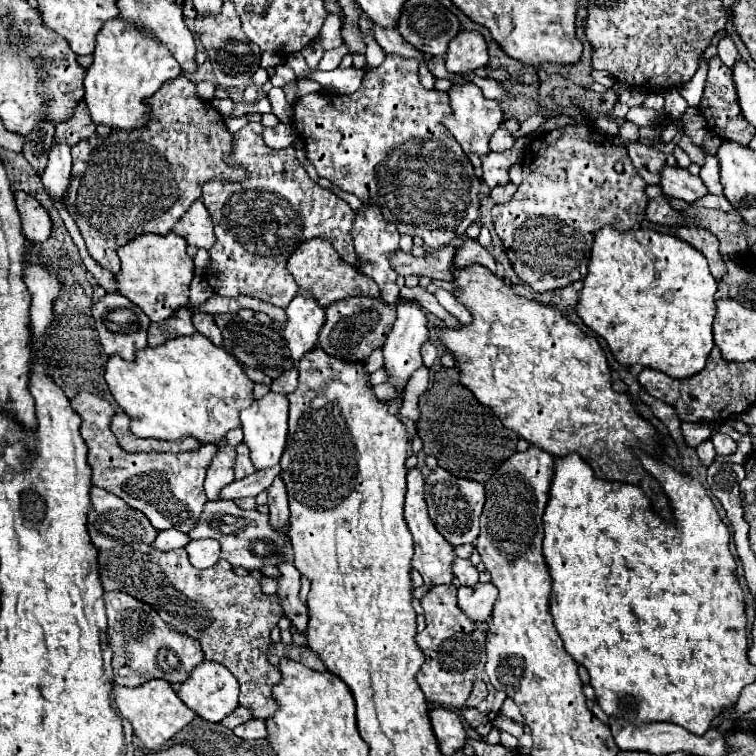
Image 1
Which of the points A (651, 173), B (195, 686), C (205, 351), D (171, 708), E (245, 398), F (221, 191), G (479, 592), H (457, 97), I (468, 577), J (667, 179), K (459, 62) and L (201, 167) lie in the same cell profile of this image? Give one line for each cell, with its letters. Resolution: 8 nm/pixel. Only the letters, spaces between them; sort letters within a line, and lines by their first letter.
A
B
C E
D
F
G
H
I
J
K
L

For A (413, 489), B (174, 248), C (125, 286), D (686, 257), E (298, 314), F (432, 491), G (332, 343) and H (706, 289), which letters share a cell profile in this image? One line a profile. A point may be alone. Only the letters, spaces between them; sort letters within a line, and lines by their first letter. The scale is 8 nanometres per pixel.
A
B C
D H
E
F
G

